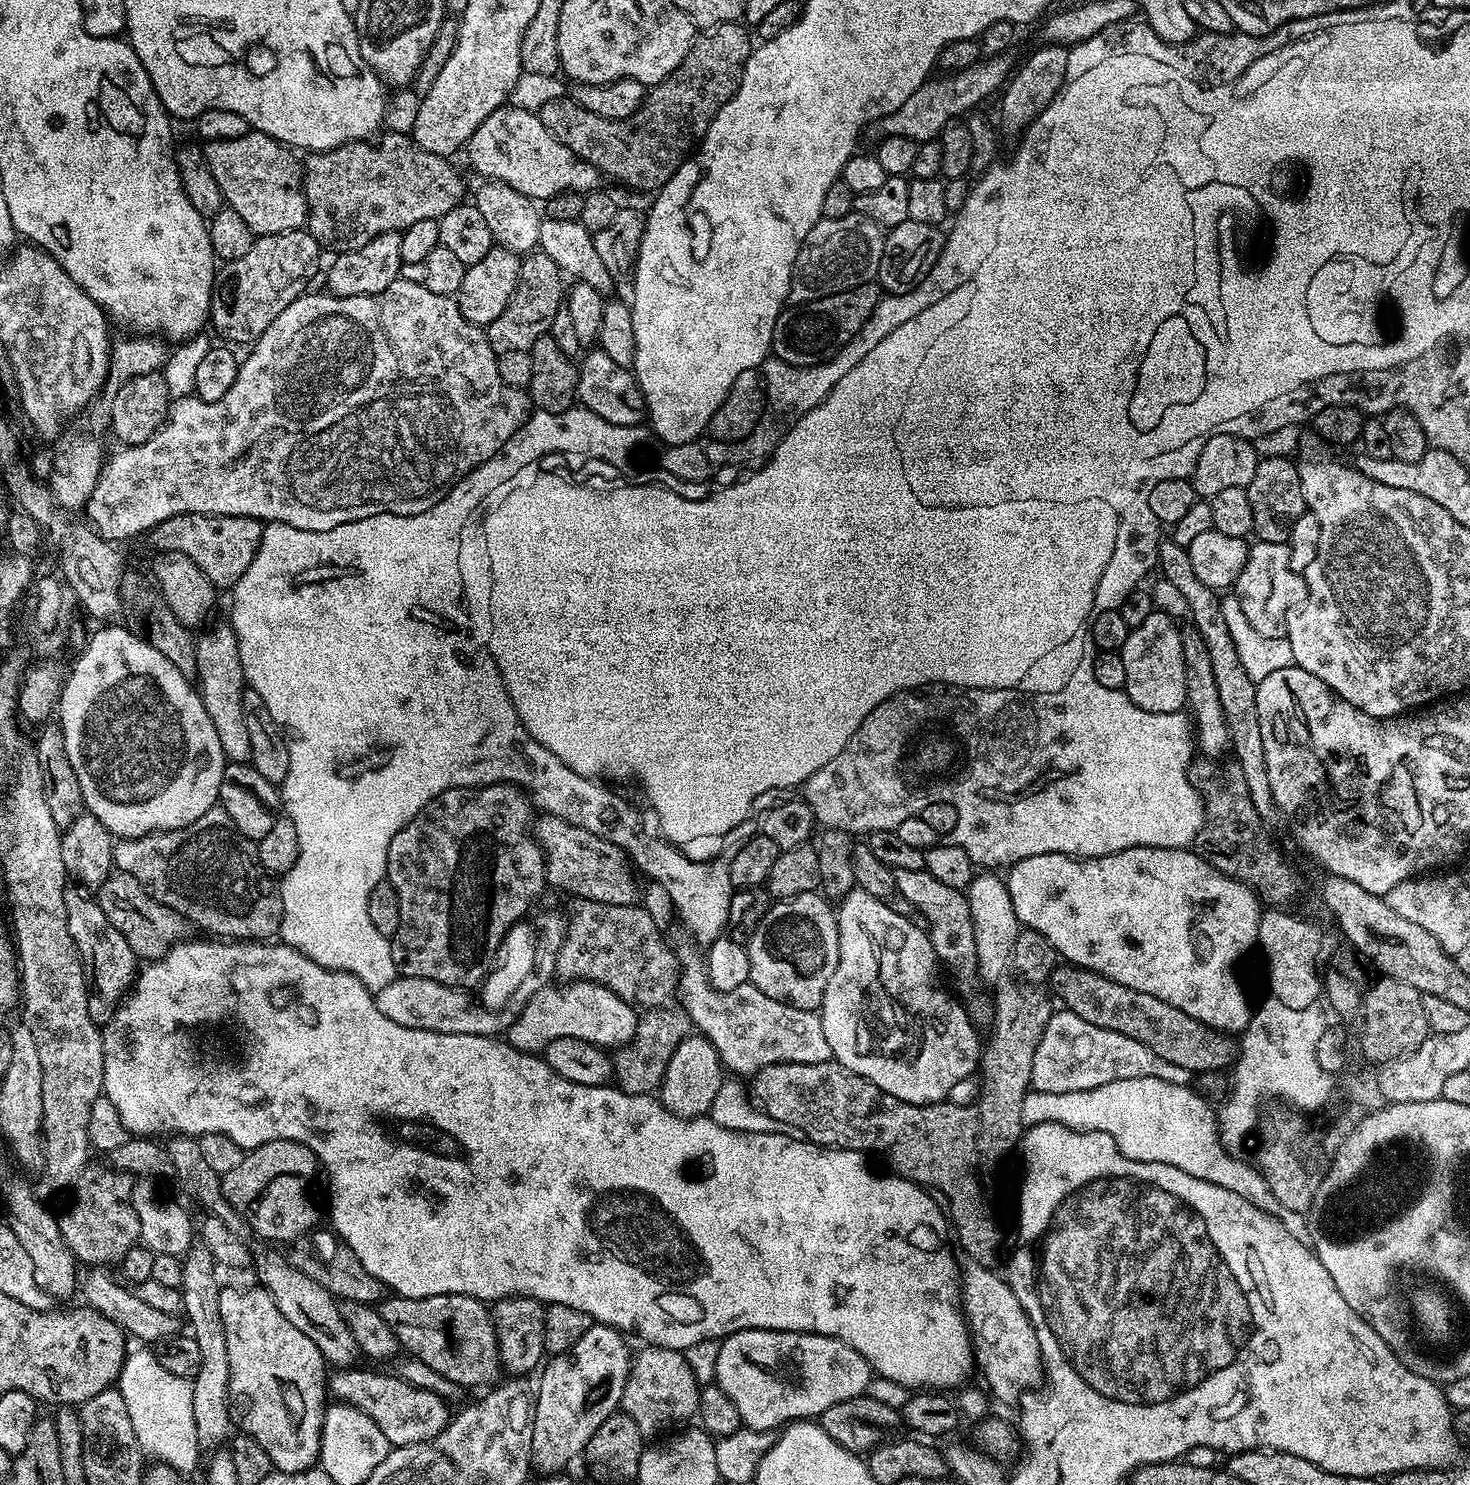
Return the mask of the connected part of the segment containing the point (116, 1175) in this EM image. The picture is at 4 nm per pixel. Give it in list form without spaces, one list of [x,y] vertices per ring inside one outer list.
[[[89,1166],[71,1189],[72,1197],[68,1205],[58,1212],[58,1219],[62,1238],[81,1265],[115,1265],[131,1247],[140,1244],[138,1214],[131,1201],[133,1183],[133,1177],[127,1172],[118,1172],[111,1166]]]

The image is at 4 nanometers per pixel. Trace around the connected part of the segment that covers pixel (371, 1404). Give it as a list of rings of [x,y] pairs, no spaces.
[[[360,1367],[333,1371],[326,1380],[327,1391],[333,1401],[348,1404],[366,1414],[366,1418],[370,1418],[374,1426],[378,1426],[381,1437],[387,1440],[389,1445],[401,1448],[407,1444],[426,1442],[446,1427],[450,1411],[448,1412],[447,1406],[444,1405],[447,1404],[445,1397],[430,1390],[422,1390],[418,1386],[410,1386],[410,1382],[394,1374],[388,1373],[387,1376],[384,1372],[371,1372],[368,1368]]]

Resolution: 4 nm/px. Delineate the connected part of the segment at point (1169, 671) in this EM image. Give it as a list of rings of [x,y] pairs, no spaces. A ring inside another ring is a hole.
[[[1153,611],[1140,626],[1129,631],[1119,653],[1122,666],[1126,666],[1123,690],[1139,708],[1147,712],[1179,712],[1187,705],[1182,638],[1175,619]]]

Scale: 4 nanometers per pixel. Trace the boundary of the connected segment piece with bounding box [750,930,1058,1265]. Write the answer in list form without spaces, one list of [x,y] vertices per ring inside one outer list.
[[[1021,931],[1018,942],[1014,942],[1014,954],[1008,967],[1008,974],[1003,980],[999,981],[997,988],[1000,989],[994,992],[994,1015],[990,1025],[992,1037],[986,1040],[986,1043],[983,1045],[982,1055],[978,1065],[979,1075],[984,1075],[984,1080],[982,1078],[982,1091],[970,1105],[960,1106],[949,1102],[941,1102],[938,1104],[911,1104],[910,1102],[902,1102],[902,1098],[894,1098],[890,1094],[886,1094],[881,1088],[874,1086],[874,1082],[870,1082],[866,1078],[862,1078],[858,1074],[846,1070],[846,1066],[837,1064],[833,1059],[827,1060],[826,1062],[818,1062],[817,1064],[775,1064],[774,1066],[766,1066],[762,1071],[755,1073],[751,1077],[751,1095],[754,1097],[755,1103],[758,1105],[760,1111],[765,1112],[773,1122],[780,1126],[787,1126],[789,1129],[797,1128],[800,1131],[797,1133],[803,1134],[813,1144],[822,1144],[826,1148],[845,1148],[846,1150],[854,1150],[855,1152],[863,1152],[865,1154],[871,1154],[873,1152],[874,1155],[881,1156],[892,1167],[889,1169],[903,1180],[912,1180],[915,1184],[919,1184],[925,1189],[935,1190],[941,1197],[943,1197],[942,1195],[948,1196],[949,1205],[947,1204],[947,1207],[950,1209],[950,1220],[954,1225],[954,1232],[956,1228],[957,1234],[960,1235],[961,1246],[968,1251],[967,1255],[971,1259],[979,1260],[982,1264],[991,1265],[993,1263],[992,1255],[995,1254],[996,1247],[1000,1244],[1000,1216],[996,1213],[996,1187],[1000,1184],[1000,1167],[1003,1166],[1004,1159],[1011,1152],[1013,1155],[1017,1151],[1018,1145],[1026,1131],[1026,1125],[1022,1122],[1024,1095],[1030,1090],[1031,1070],[1033,1069],[1033,1059],[1034,1054],[1037,1053],[1038,1042],[1041,1041],[1042,1034],[1046,1031],[1046,1022],[1050,1022],[1054,1011],[1054,996],[1050,991],[1049,981],[1052,979],[1052,971],[1057,966],[1058,953],[1054,950],[1054,946],[1050,946],[1050,942],[1045,936],[1037,932]]]

